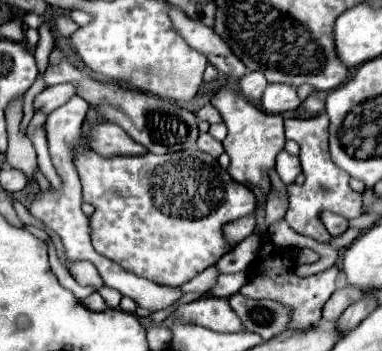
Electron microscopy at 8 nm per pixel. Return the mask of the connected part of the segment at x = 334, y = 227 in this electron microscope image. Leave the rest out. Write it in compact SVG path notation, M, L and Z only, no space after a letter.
M324 212L322 214L322 222L326 226L326 230L332 234L332 236L340 236L348 230L348 220L344 216L338 216L334 212Z

